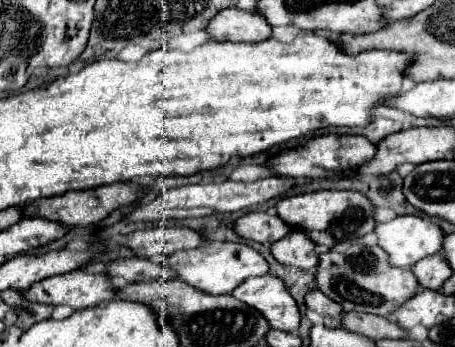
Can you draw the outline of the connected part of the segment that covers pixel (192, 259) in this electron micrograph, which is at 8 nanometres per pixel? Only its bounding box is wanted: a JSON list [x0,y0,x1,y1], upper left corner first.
[166,242,268,294]

